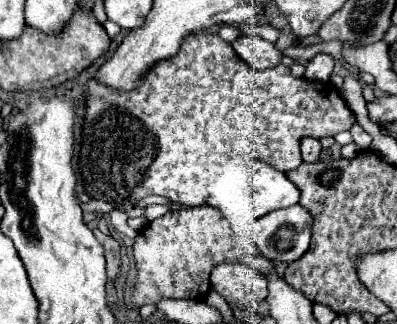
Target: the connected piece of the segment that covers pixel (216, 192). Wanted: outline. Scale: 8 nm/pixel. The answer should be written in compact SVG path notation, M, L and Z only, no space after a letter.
M194 32L184 38L180 50L172 58L154 64L144 74L140 86L130 90L130 94L116 92L118 90L96 78L86 82L86 114L78 152L78 166L86 184L86 194L94 200L106 200L122 212L134 208L136 202L148 194L166 196L170 202L182 206L212 204L228 220L238 244L243 244L242 258L261 256L254 246L258 218L248 216L238 204L238 188L244 184L246 164L252 160L264 160L280 172L290 172L302 164L300 140L304 136L316 140L336 136L338 132L350 130L356 122L354 112L344 98L340 98L332 82L294 78L284 64L276 64L268 70L248 68L248 64L232 52L228 42L206 32Z

